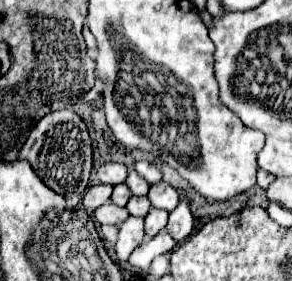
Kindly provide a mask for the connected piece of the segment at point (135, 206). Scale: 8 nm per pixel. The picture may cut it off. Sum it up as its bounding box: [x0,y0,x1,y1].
[126,196,150,216]

